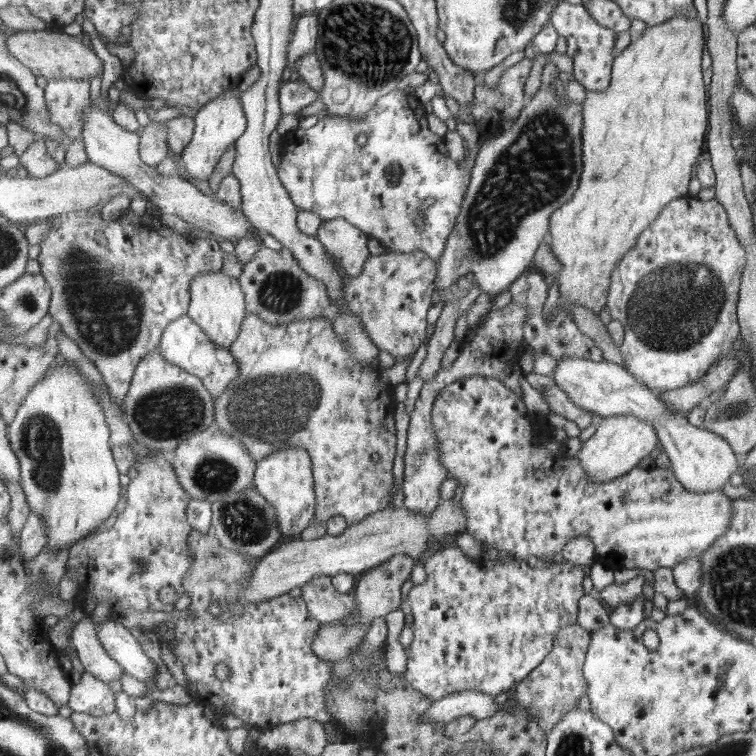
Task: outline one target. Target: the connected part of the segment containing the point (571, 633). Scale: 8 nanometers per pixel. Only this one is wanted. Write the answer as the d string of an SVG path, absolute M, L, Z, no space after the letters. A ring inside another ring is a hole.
M579 624L559 631L554 649L525 680L516 685L517 709L526 716L538 718L542 729L548 734L560 720L579 706L579 698L588 694L589 681L584 675L586 656L592 643L592 634Z

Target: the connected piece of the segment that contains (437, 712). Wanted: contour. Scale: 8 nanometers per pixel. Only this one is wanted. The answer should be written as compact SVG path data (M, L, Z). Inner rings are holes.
M479 690L448 694L445 698L434 701L433 706L424 715L424 721L446 726L463 716L474 716L479 720L491 718L502 708L501 704L495 703L494 697Z

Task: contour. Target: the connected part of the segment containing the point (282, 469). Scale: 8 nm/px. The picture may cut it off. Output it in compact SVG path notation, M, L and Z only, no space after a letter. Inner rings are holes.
M304 448L281 449L269 457L258 461L254 474L256 490L278 512L279 531L287 539L299 539L301 532L309 528L312 519L316 519L316 491L314 480L314 461Z

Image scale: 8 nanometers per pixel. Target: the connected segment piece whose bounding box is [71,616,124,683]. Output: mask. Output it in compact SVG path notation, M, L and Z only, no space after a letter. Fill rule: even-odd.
M85 616L75 625L71 641L87 673L106 683L119 680L124 668L112 657L98 637L96 625Z

